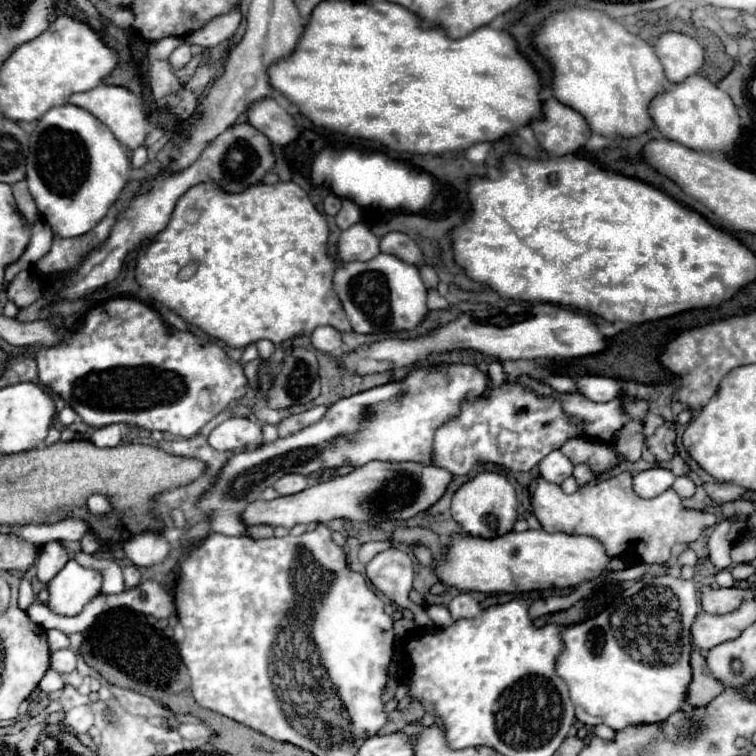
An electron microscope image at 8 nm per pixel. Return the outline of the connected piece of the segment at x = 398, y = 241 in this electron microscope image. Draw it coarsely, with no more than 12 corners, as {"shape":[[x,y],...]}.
{"shape":[[386,233],[380,251],[406,263],[426,261],[418,245],[404,233]]}

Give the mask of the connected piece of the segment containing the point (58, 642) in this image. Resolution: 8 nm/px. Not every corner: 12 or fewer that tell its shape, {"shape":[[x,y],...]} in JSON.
{"shape":[[50,629],[48,645],[52,651],[70,645],[68,637],[58,629]]}

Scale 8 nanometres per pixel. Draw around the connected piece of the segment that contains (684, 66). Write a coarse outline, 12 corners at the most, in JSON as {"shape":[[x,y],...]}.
{"shape":[[662,33],[654,49],[668,81],[704,63],[704,49],[684,33]]}

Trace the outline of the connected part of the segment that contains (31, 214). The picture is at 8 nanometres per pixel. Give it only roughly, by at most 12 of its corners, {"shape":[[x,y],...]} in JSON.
{"shape":[[26,181],[12,185],[16,205],[30,225],[38,221],[36,203]]}

